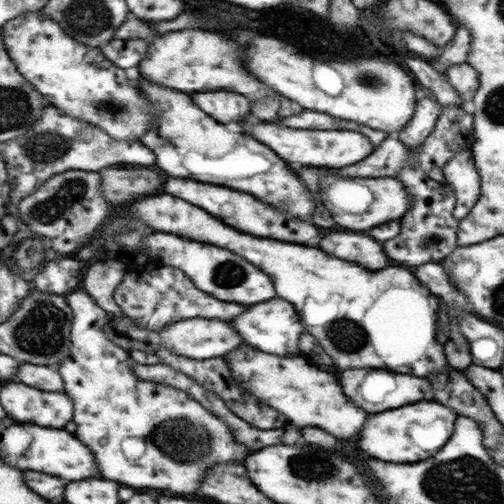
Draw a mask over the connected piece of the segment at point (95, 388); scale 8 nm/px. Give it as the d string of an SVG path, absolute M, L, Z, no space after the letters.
M74 291L63 297L62 302L74 310L74 318L71 318L70 326L70 357L62 361L57 369L65 381L64 392L73 399L72 422L76 425L76 434L80 434L78 438L94 450L102 478L118 480L130 488L160 488L176 494L194 494L196 490L201 490L204 476L216 464L244 464L254 450L234 438L232 427L225 420L206 409L198 399L190 398L185 390L138 377L133 371L129 351L106 337L104 328L109 322L109 313L98 306L92 295L86 291Z

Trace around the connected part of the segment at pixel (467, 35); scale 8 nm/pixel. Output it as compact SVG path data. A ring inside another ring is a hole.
M458 28L457 35L448 45L441 47L441 54L438 58L427 60L439 73L448 72L448 69L455 64L466 63L468 52L472 46L472 34L468 28Z

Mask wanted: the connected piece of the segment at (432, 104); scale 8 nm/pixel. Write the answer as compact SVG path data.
M430 95L422 97L416 106L416 114L410 118L410 122L395 137L409 152L415 152L432 132L436 120L440 116L440 110L441 106L434 97L430 97Z

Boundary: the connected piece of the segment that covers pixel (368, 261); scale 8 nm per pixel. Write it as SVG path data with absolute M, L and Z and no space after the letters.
M350 230L325 231L320 237L320 248L336 258L358 262L368 270L380 270L388 267L390 260L386 258L382 243L367 234L350 232Z

